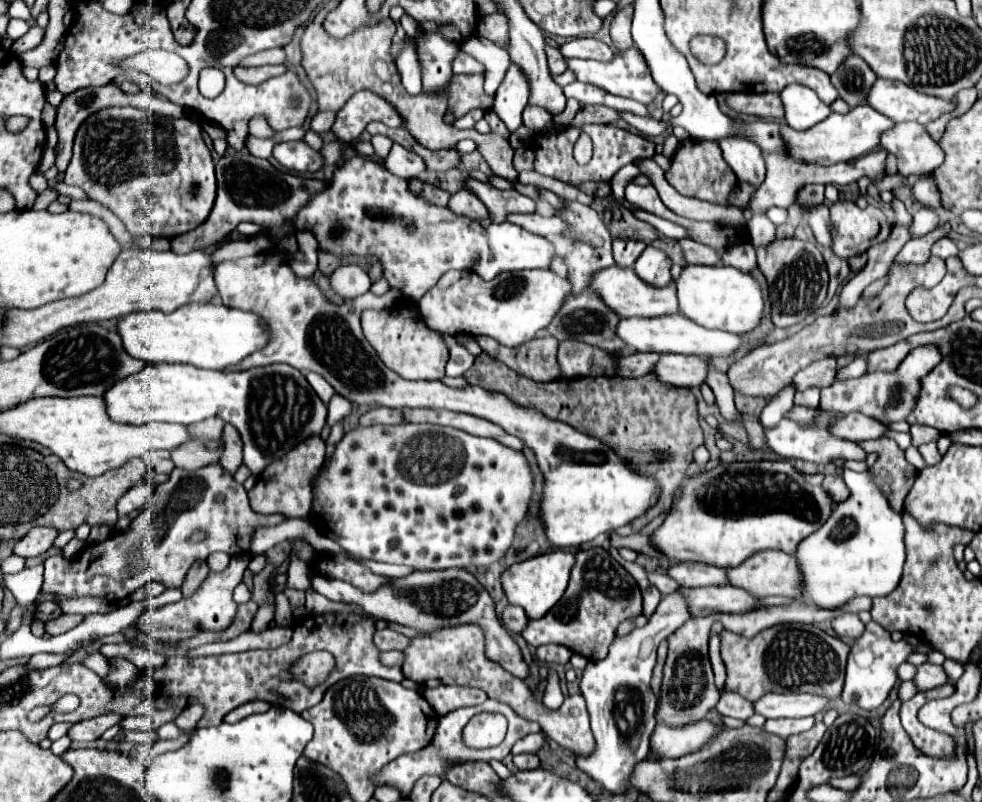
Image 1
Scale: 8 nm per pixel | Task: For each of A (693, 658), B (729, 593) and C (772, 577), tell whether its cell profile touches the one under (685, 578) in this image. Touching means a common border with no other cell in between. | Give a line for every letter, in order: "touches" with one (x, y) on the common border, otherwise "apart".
A: apart
B: touches (704, 585)
C: touches (726, 575)

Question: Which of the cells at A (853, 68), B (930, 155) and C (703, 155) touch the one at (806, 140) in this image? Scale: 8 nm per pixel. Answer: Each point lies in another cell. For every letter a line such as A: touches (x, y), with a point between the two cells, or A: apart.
A: touches (857, 104)
B: touches (882, 132)
C: apart

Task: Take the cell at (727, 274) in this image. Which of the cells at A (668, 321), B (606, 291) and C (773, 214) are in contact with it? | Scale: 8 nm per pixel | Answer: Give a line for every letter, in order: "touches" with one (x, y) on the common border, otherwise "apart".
A: touches (706, 327)
B: touches (676, 297)
C: apart

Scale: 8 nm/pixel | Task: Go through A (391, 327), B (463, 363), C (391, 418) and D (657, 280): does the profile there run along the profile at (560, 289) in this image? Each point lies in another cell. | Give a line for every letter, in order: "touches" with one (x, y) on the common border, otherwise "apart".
A: touches (431, 328)
B: touches (448, 334)
C: apart
D: apart

